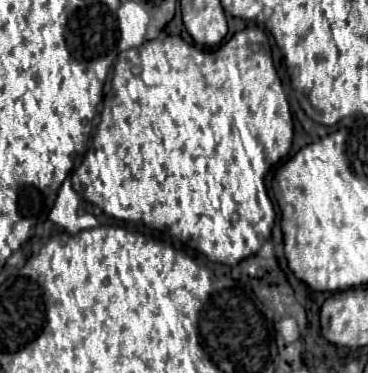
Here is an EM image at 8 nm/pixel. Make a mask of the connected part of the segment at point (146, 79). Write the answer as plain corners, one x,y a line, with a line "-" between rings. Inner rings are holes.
247,27
235,33
227,43
223,43
217,49
201,49
185,43
177,35
169,35
165,41
161,39
147,41
141,49
119,53
111,81
111,91
104,96
102,103
101,121
97,125
97,131
94,132
91,149
84,155
83,163
75,168
71,175
73,189
79,191
83,199
91,201
93,205
99,205
103,213
109,217
121,221
135,221
135,223
143,221
156,230
167,229
173,237
193,247
195,251
201,251
207,259
215,263
233,267
239,265
243,259
257,255
261,245
271,237
271,229
275,225
275,209
267,195
265,175
289,155
293,143
293,117
289,111
289,103
271,59
271,47
267,35
259,27

